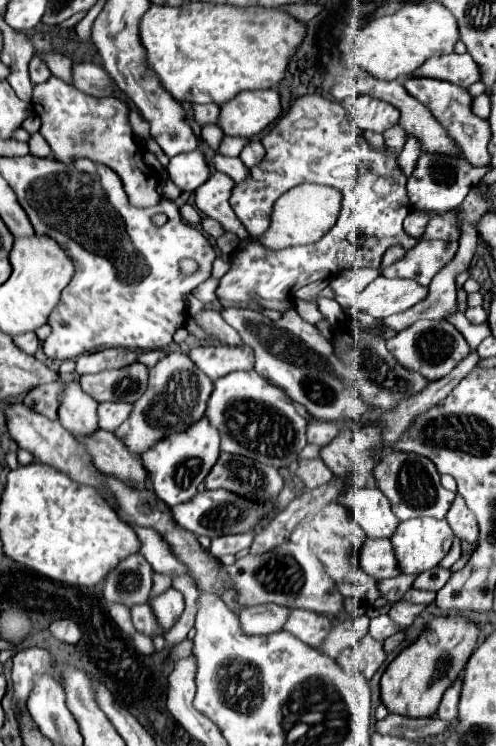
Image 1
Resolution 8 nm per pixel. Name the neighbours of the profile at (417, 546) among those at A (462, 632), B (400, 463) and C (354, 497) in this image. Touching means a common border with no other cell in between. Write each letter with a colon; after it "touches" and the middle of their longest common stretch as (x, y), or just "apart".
A: apart
B: touches (424, 516)
C: touches (396, 531)

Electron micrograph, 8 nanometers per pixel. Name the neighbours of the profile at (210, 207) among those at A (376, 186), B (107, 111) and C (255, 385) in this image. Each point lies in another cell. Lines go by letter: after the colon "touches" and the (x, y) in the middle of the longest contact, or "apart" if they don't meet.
A: touches (238, 218)
B: apart
C: apart

